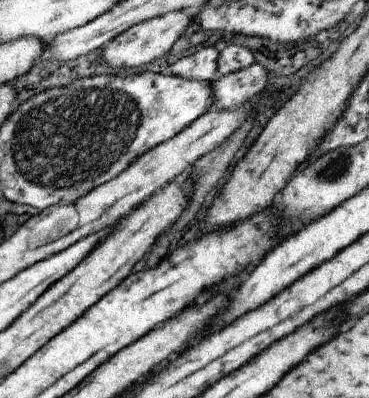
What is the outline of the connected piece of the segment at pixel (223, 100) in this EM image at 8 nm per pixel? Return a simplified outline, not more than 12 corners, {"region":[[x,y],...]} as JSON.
{"region":[[258,63],[210,81],[211,109],[254,100],[268,77]]}

